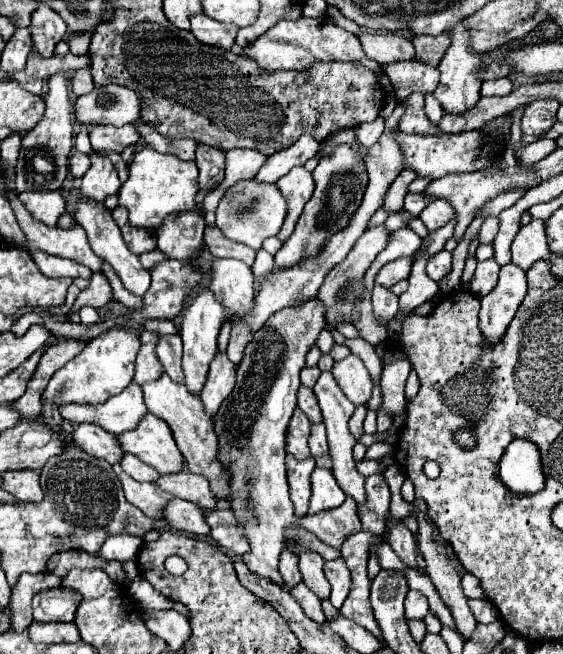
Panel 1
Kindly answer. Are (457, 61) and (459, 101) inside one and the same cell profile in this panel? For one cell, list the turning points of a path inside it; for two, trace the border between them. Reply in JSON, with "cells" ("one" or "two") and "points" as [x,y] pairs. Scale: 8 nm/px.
{"cells":"one","points":[[459,81]]}

